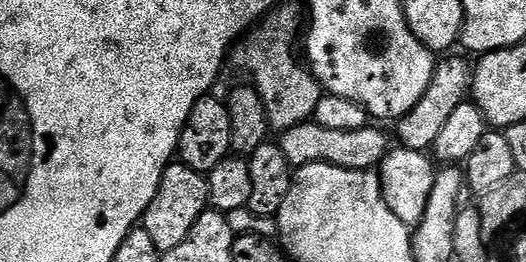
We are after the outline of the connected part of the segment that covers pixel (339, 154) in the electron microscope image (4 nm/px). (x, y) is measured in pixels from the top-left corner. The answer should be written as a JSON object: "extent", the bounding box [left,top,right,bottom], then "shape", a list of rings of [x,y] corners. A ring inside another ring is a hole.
{"extent":[278,122,390,172],"shape":[[[309,122],[279,133],[278,143],[293,169],[305,168],[311,164],[333,164],[342,170],[372,172],[379,169],[380,163],[390,151],[387,134],[375,126],[362,130],[326,130],[326,126]]]}

